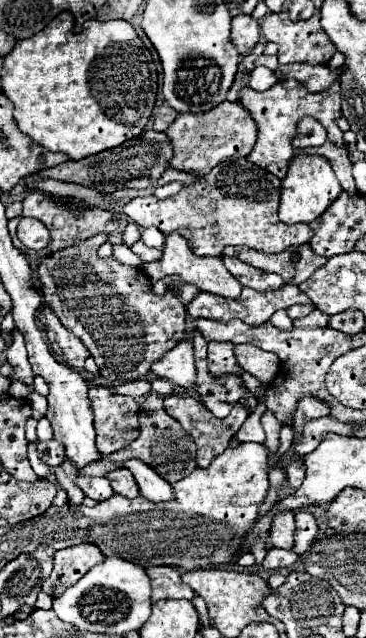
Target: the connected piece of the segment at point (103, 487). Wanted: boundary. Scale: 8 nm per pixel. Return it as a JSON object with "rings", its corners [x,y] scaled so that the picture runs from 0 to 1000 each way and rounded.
{"rings":[[[210,745],[210,760],[232,773],[232,779],[249,779],[260,785],[287,785],[287,782],[298,782],[309,776],[309,766],[303,766],[292,748]]]}

